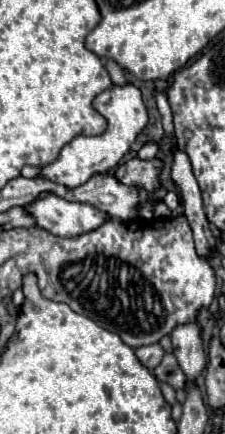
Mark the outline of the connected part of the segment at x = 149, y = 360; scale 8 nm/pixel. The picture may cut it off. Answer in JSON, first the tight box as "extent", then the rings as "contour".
{"extent":[135,343,165,371],"contour":[[[153,343],[153,345],[145,345],[145,347],[135,349],[135,355],[139,357],[139,361],[141,361],[149,371],[153,371],[153,369],[157,367],[157,363],[161,363],[165,351],[163,351],[163,347],[161,347],[159,343]]]}

